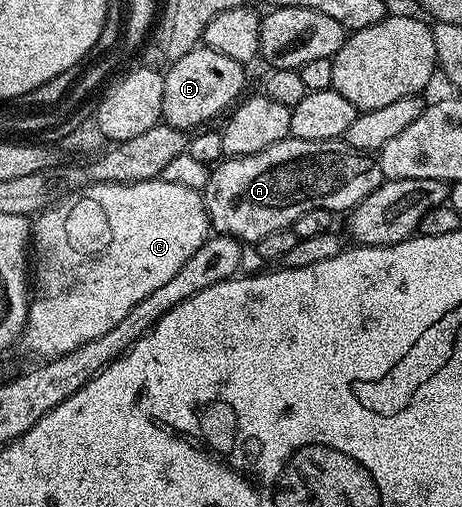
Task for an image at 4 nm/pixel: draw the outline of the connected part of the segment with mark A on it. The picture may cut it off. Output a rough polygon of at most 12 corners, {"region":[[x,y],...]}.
{"region":[[344,138],[222,158],[209,226],[245,245],[383,182]]}

